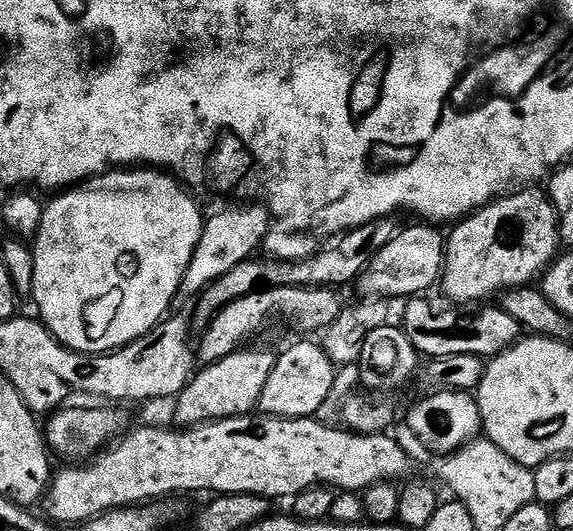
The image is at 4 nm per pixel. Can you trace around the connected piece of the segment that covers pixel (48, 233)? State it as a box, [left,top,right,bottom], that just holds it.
[30,169,205,355]

